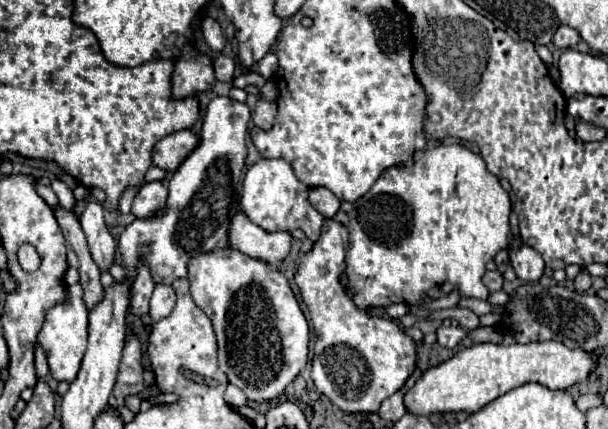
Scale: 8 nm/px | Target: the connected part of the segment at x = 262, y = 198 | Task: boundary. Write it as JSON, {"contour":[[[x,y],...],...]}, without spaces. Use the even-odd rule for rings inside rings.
{"contour":[[[262,158],[256,164],[252,164],[246,172],[244,184],[242,184],[242,210],[244,214],[264,228],[266,232],[278,232],[278,230],[296,230],[302,228],[304,234],[318,242],[318,236],[322,234],[324,216],[316,212],[308,202],[308,186],[298,180],[298,176],[292,170],[292,164],[288,160],[268,160]]]}

